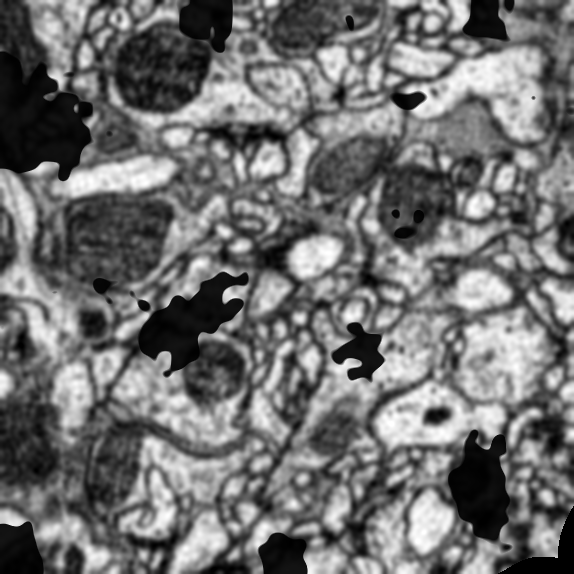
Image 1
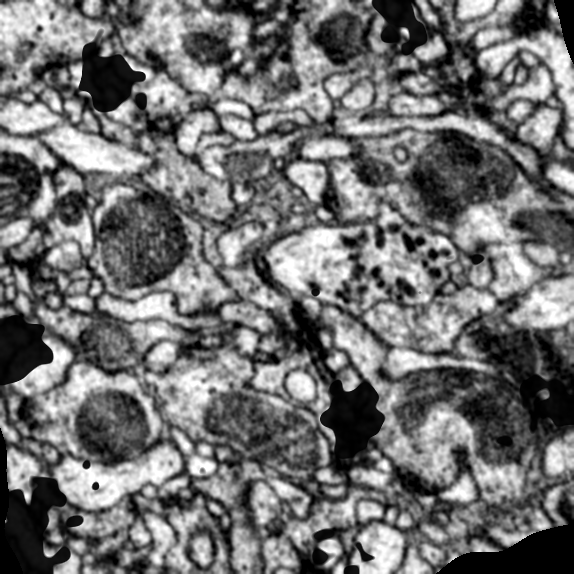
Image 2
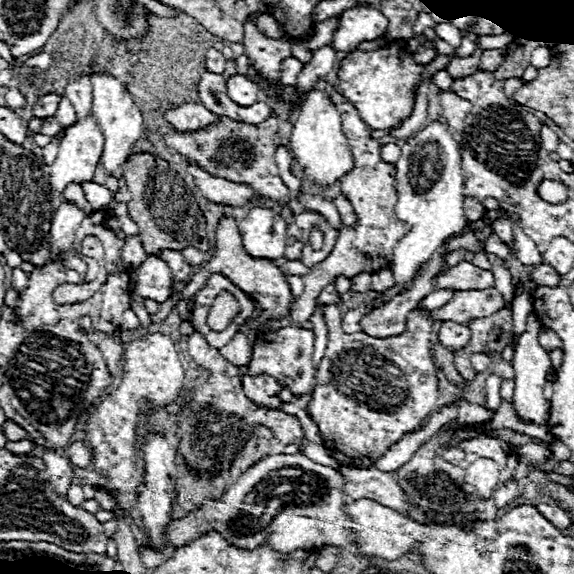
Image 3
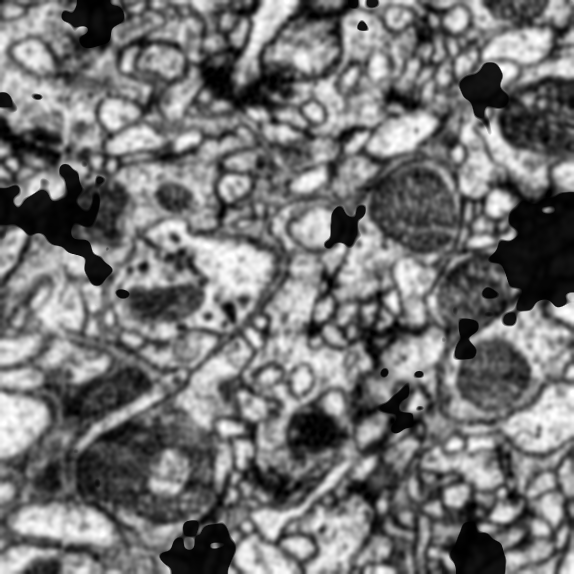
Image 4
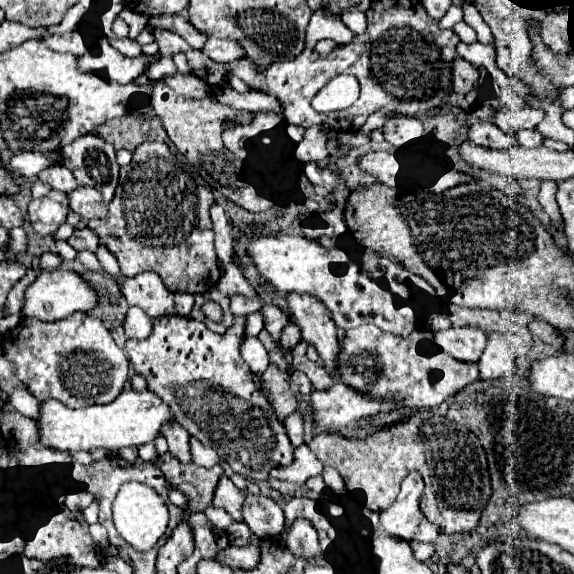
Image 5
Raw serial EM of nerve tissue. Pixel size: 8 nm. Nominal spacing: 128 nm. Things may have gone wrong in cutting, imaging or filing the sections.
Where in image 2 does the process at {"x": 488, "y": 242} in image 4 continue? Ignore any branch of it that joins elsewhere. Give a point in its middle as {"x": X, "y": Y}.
{"x": 162, "y": 305}

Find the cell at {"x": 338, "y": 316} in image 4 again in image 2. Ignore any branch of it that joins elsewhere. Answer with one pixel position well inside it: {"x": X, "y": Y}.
{"x": 244, "y": 315}

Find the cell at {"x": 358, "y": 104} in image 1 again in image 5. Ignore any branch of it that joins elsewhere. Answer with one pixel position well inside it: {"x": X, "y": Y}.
{"x": 187, "y": 86}

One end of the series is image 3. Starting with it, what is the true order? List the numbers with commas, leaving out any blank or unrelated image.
3, 1, 5, 2, 4

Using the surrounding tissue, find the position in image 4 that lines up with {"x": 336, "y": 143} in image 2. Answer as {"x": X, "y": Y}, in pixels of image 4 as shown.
{"x": 201, "y": 161}

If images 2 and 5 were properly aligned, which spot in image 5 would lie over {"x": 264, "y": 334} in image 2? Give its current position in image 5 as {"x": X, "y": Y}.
{"x": 252, "y": 327}

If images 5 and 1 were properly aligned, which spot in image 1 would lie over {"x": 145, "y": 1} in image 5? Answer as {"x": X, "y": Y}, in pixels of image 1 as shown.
{"x": 428, "y": 1}

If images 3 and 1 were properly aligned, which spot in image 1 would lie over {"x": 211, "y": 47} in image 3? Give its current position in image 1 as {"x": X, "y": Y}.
{"x": 510, "y": 171}

